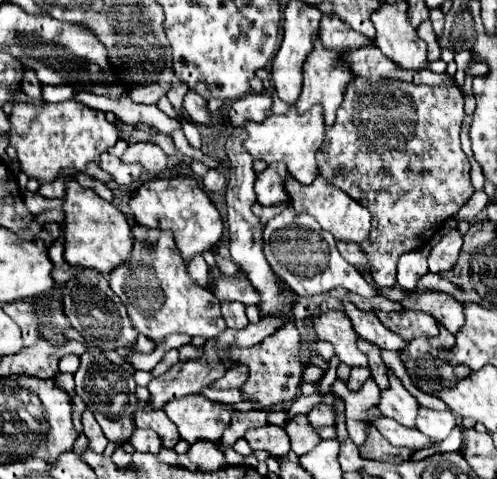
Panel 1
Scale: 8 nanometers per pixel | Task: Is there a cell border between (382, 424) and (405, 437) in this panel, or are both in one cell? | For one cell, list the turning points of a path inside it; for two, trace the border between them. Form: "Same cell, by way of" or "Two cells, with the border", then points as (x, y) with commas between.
Same cell, by way of (388, 433)

